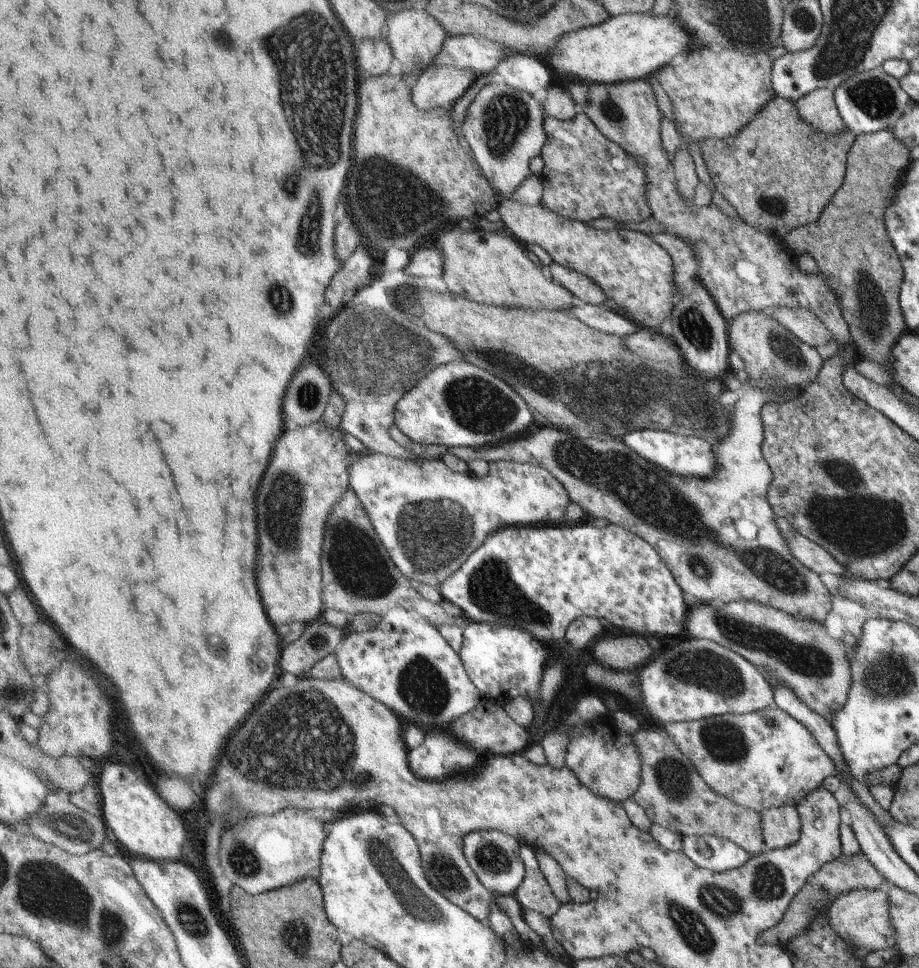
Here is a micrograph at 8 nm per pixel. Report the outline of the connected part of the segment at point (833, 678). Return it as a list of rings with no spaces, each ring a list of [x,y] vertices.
[[[732,601],[725,603],[718,610],[704,605],[689,608],[685,628],[684,636],[715,642],[751,661],[764,676],[767,675],[767,677],[779,681],[784,687],[791,689],[797,699],[811,711],[824,717],[828,724],[830,724],[833,713],[847,704],[853,674],[850,674],[850,662],[846,656],[846,648],[842,642],[838,642],[828,633],[822,623],[814,619],[800,618],[758,601]]]

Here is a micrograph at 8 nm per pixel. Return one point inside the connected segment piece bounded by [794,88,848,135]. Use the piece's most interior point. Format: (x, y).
(818, 108)

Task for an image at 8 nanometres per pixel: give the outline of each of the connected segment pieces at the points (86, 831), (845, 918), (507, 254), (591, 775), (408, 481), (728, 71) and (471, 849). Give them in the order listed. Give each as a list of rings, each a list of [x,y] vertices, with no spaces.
[[[66,791],[52,793],[43,812],[26,823],[32,835],[48,841],[52,845],[61,846],[73,855],[84,856],[96,849],[101,849],[106,844],[106,838],[112,840],[113,835],[110,834],[111,832],[106,832],[106,824],[102,818],[76,806],[72,802],[71,795]]]
[[[885,888],[858,889],[838,895],[830,906],[831,927],[847,942],[852,939],[856,948],[881,951],[896,946],[895,928],[892,924],[892,900]]]
[[[485,223],[481,229],[464,232],[457,226],[440,236],[444,257],[442,277],[452,295],[480,304],[516,309],[528,307],[533,311],[564,311],[579,303],[574,294],[566,293],[563,284],[554,284],[554,279],[542,274],[544,269],[528,258],[526,248],[518,239],[499,234]]]
[[[594,719],[583,725],[574,725],[565,730],[568,737],[564,766],[569,768],[576,778],[596,796],[624,802],[632,799],[641,783],[642,761],[635,738],[623,732],[614,720]]]
[[[372,452],[357,454],[355,464],[351,467],[351,488],[354,489],[360,497],[360,502],[363,504],[370,520],[372,520],[376,534],[380,537],[380,542],[382,542],[384,548],[390,553],[390,558],[405,577],[413,582],[438,588],[440,584],[444,584],[453,573],[467,562],[471,554],[485,541],[489,534],[496,529],[507,526],[562,524],[562,522],[564,522],[564,508],[568,506],[570,498],[566,496],[566,490],[562,488],[562,484],[560,484],[556,478],[552,478],[552,476],[548,474],[547,469],[530,463],[522,464],[505,460],[490,461],[488,464],[488,474],[480,479],[470,472],[456,473],[453,469],[449,469],[448,465],[444,464],[443,460],[422,460],[418,458],[397,459],[396,457],[386,457],[383,454]]]
[[[700,46],[683,59],[676,65],[664,68],[657,78],[673,104],[676,128],[681,136],[681,147],[672,162],[674,180],[678,182],[681,198],[692,205],[699,180],[694,156],[689,154],[694,149],[686,147],[684,142],[695,140],[699,143],[704,138],[737,135],[776,94],[771,81],[773,59],[764,50],[745,54],[734,50],[714,51],[707,46]]]
[[[473,830],[462,841],[463,855],[478,880],[495,895],[512,895],[526,878],[526,865],[518,856],[518,839],[496,830]]]

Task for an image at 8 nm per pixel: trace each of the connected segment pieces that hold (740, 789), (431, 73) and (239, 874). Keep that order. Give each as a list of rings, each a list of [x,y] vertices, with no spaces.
[[[775,705],[764,711],[668,723],[664,728],[715,793],[756,812],[784,805],[796,807],[826,776],[844,778],[815,735]]]
[[[432,65],[413,81],[413,100],[422,112],[444,107],[452,110],[456,100],[476,81],[472,69]]]
[[[285,809],[276,815],[255,815],[238,826],[233,825],[221,836],[219,860],[225,876],[234,886],[242,887],[253,895],[278,890],[308,877],[321,877],[324,845],[327,842],[331,824],[328,820],[316,818],[309,811]]]

